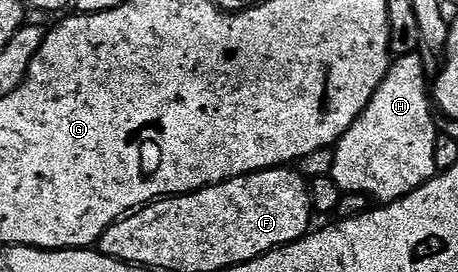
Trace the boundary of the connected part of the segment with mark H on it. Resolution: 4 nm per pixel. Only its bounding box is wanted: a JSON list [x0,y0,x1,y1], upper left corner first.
[329,52,440,205]

